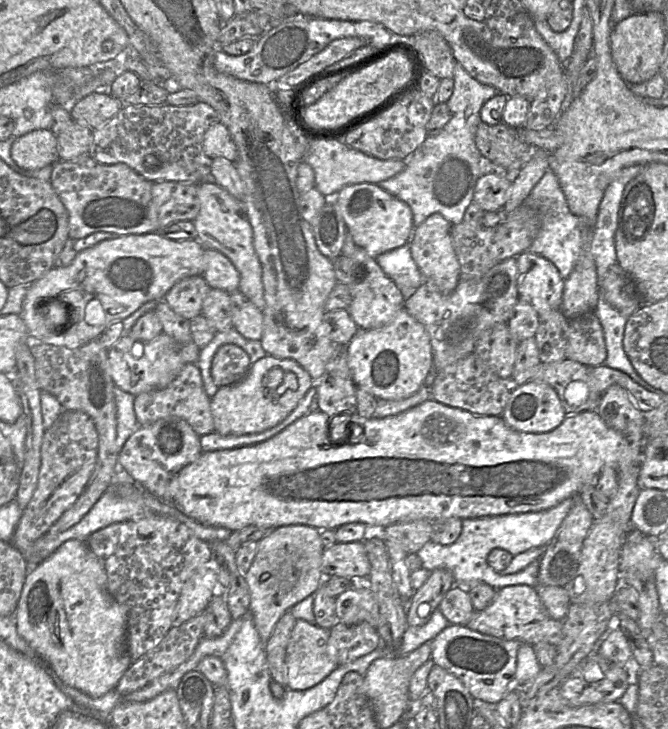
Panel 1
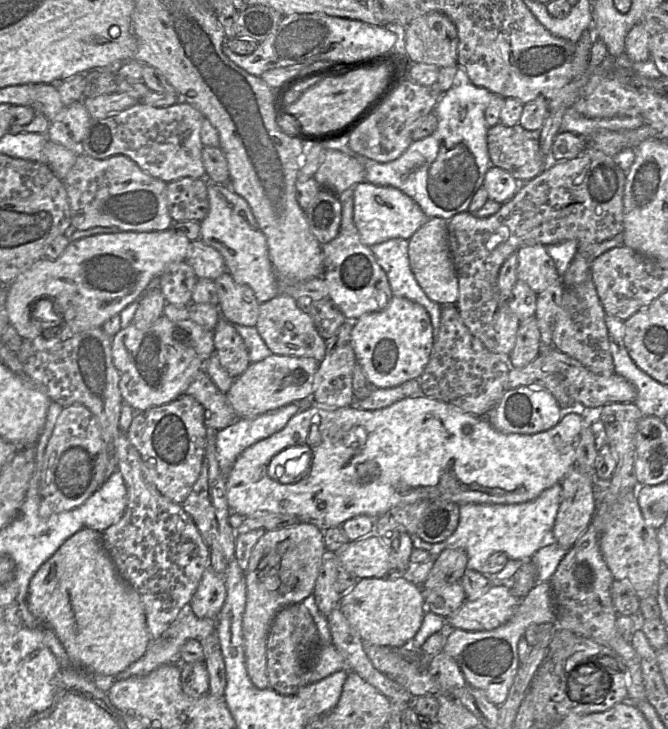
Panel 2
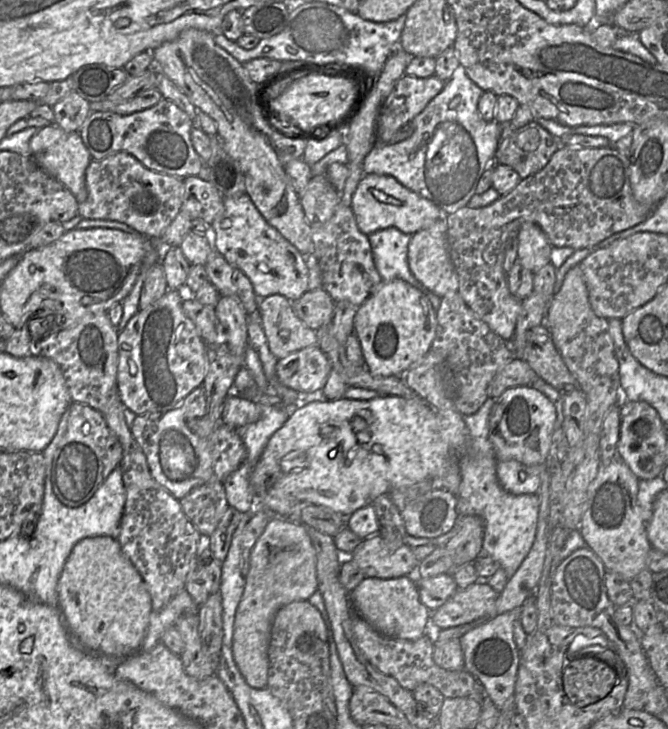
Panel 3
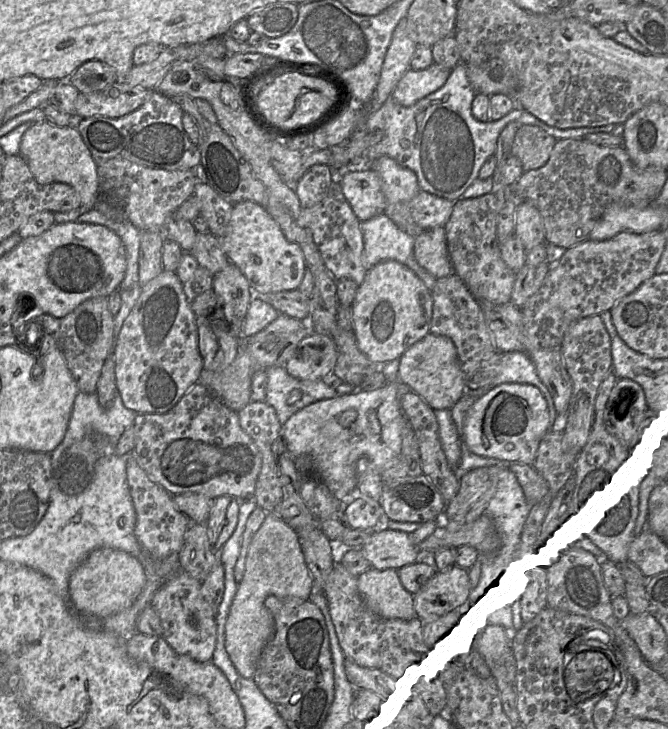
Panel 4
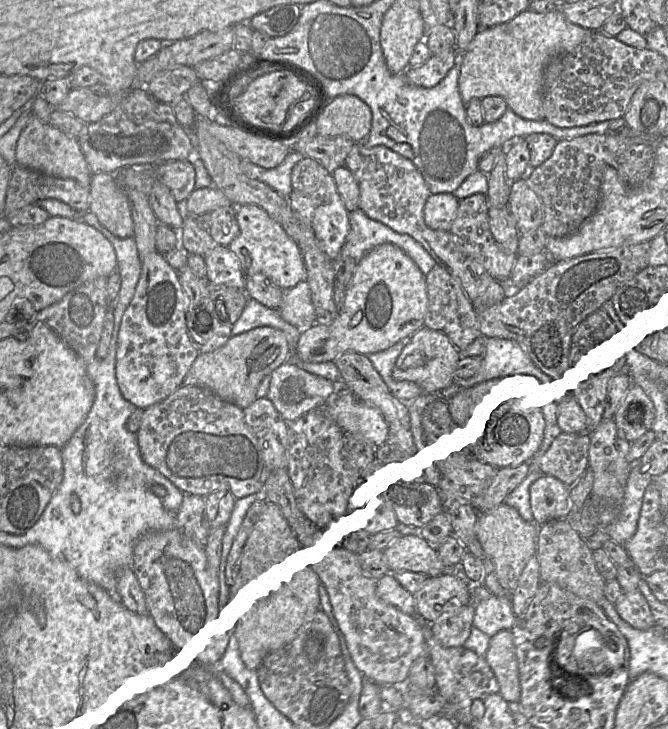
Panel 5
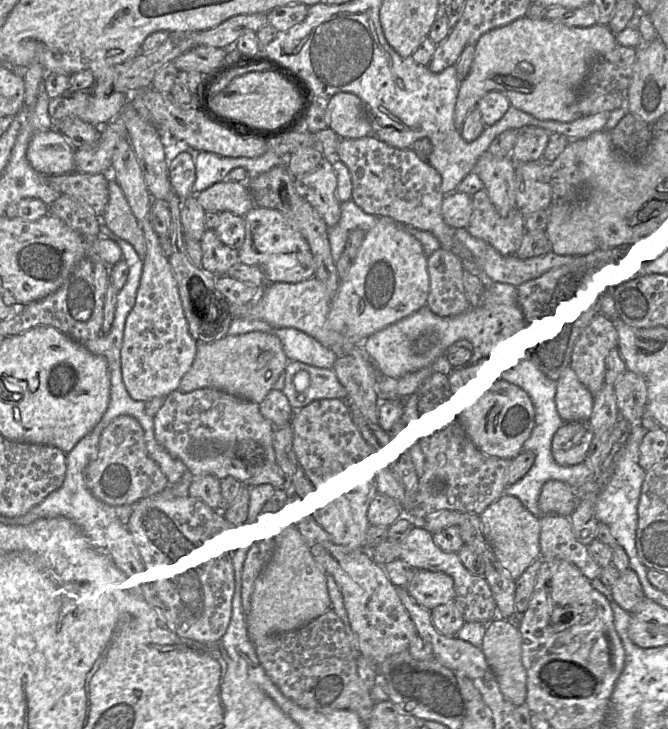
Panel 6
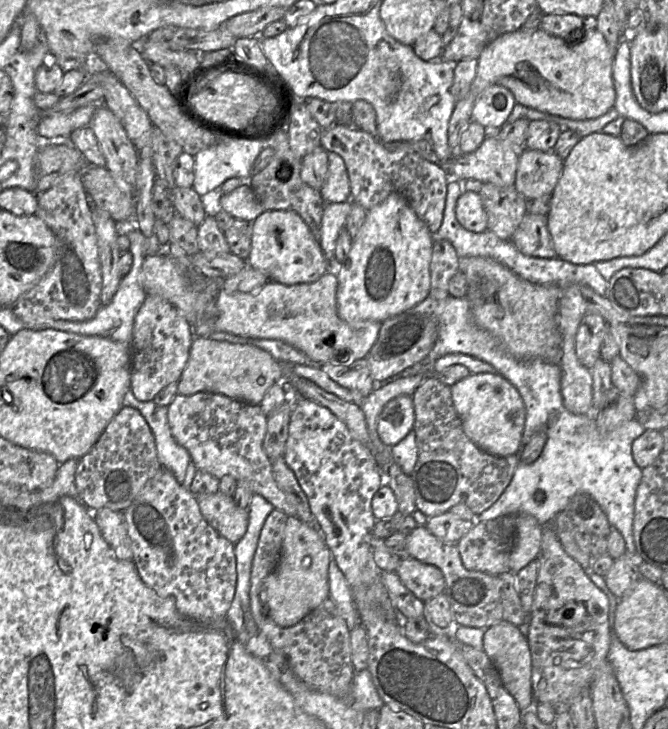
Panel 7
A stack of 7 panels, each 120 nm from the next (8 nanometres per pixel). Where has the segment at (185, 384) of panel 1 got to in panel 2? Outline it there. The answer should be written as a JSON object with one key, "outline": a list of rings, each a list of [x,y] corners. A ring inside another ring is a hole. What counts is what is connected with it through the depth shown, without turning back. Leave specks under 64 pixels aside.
{"outline":[[[204,370],[195,376],[185,394],[195,398],[203,406],[206,428],[221,430],[239,419],[226,395],[216,387]]]}

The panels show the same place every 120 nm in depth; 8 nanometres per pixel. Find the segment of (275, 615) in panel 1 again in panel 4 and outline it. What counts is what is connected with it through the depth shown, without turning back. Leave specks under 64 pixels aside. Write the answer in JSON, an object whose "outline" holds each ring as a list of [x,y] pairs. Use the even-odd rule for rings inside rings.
{"outline":[[[267,513],[250,544],[244,576],[238,585],[225,626],[225,648],[242,677],[254,678],[260,655],[275,632],[274,616],[266,606],[266,599],[297,598],[307,601],[314,583],[295,530],[279,516]]]}

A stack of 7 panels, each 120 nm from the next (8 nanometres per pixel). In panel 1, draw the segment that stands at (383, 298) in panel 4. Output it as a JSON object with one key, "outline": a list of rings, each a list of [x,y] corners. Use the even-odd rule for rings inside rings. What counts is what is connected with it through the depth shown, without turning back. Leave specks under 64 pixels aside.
{"outline":[[[405,308],[387,325],[362,330],[347,346],[348,365],[357,387],[378,399],[402,400],[416,393],[432,368],[433,353],[428,332]]]}

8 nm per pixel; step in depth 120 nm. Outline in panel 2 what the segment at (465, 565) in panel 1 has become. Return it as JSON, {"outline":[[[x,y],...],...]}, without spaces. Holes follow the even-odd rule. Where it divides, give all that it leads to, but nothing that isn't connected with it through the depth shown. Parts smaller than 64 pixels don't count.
{"outline":[[[556,483],[536,498],[523,503],[459,505],[459,523],[451,536],[439,543],[428,543],[418,536],[412,536],[413,547],[426,550],[432,557],[437,557],[446,549],[462,549],[467,554],[467,569],[480,573],[486,560],[494,552],[504,552],[509,560],[531,558],[537,569],[537,582],[549,582],[568,552],[552,539],[561,493],[561,485]]]}

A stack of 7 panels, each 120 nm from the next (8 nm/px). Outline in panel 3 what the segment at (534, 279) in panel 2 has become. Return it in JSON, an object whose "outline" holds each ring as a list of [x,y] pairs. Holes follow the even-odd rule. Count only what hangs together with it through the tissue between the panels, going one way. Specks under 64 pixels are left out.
{"outline":[[[524,223],[518,232],[518,260],[532,273],[551,263],[552,245],[542,229],[532,223]]]}

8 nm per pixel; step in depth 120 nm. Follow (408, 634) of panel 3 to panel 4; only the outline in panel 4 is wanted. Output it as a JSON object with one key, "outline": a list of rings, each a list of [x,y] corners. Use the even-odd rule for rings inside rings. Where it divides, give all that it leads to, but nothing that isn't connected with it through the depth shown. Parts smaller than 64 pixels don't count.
{"outline":[[[370,570],[358,582],[366,606],[377,616],[405,622],[419,619],[414,596],[404,588],[398,573]]]}

